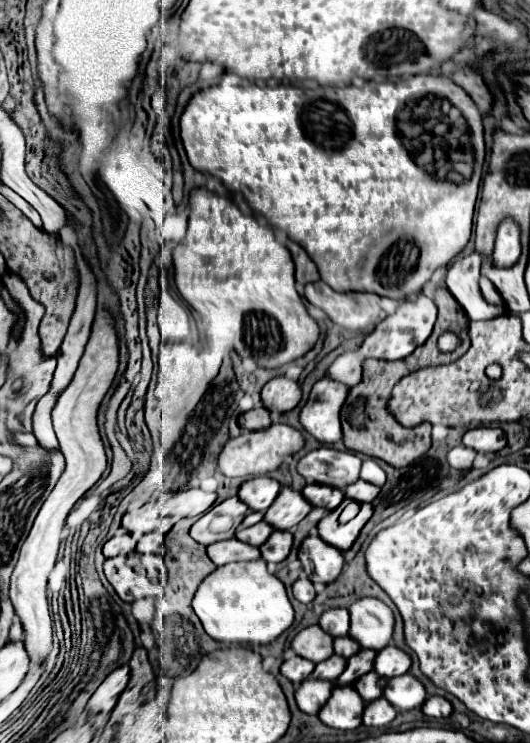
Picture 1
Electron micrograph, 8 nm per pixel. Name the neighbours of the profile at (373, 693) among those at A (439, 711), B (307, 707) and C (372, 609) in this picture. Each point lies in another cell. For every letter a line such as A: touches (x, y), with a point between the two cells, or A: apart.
A: apart
B: apart
C: apart

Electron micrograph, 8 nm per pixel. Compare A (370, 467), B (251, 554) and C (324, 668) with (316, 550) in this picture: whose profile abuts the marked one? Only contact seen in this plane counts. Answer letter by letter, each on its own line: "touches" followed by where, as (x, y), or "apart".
A: apart
B: apart
C: apart

